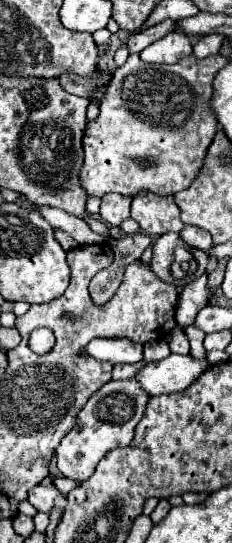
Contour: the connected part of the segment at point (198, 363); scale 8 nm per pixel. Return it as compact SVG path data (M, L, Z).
M170 354L162 360L146 364L138 374L136 380L142 384L142 388L150 396L166 394L166 392L180 392L196 382L196 376L200 376L208 368L208 360L182 356L182 354Z

